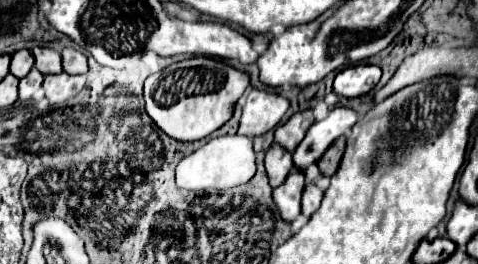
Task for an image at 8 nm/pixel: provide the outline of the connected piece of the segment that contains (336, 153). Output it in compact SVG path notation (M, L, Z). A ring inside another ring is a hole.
M339 137L339 139L335 141L335 145L331 145L331 149L327 149L325 155L319 159L317 165L319 165L321 173L331 177L331 175L339 169L339 161L341 161L343 153L345 153L345 137Z

